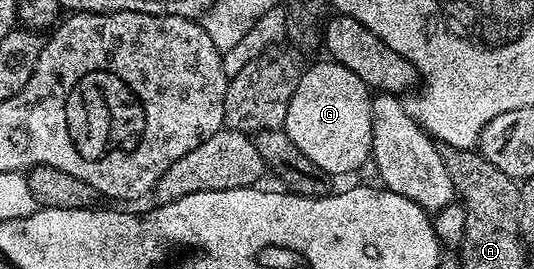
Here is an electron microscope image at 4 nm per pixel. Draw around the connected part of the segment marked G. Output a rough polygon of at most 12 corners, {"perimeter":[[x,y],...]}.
{"perimeter":[[338,62],[302,71],[282,129],[326,174],[373,149],[371,92]]}

